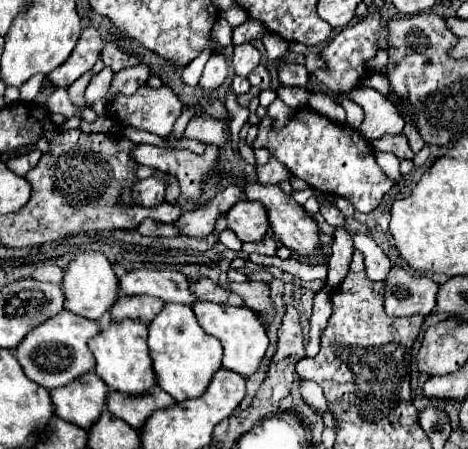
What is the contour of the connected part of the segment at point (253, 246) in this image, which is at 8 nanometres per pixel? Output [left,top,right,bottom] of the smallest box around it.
[242,237,276,255]

